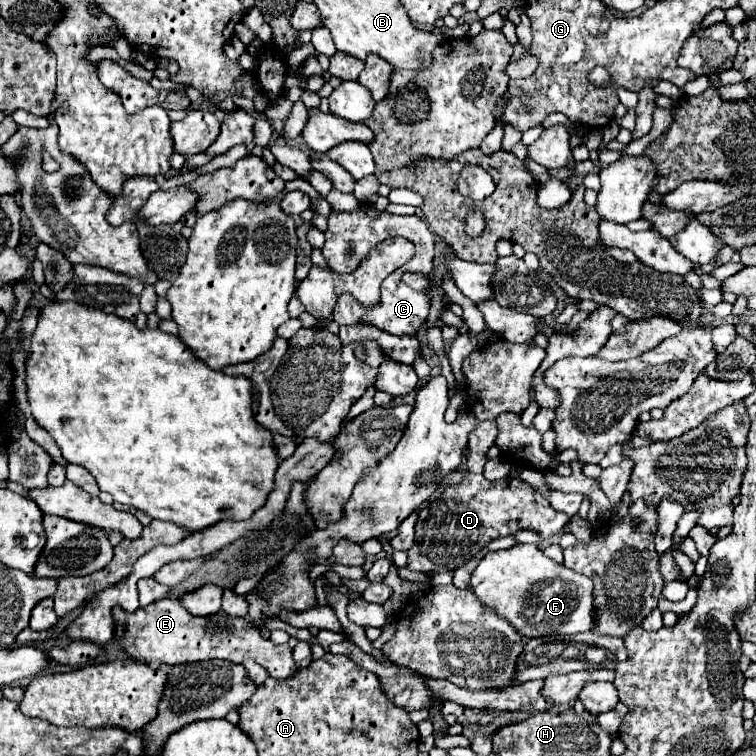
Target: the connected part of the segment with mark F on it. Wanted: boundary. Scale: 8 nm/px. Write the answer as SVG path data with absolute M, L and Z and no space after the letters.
M517 545L507 551L487 553L473 573L471 589L485 607L503 615L525 637L573 635L595 627L593 581L555 563L537 545Z

